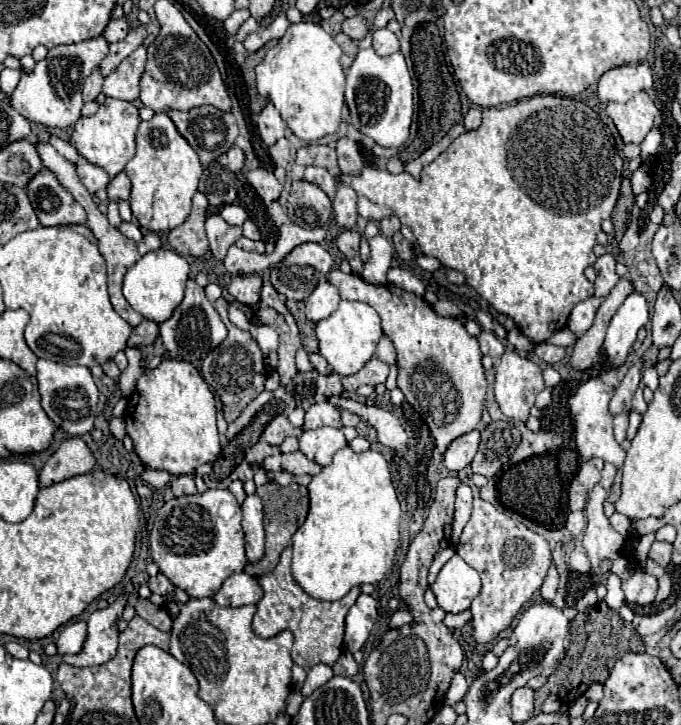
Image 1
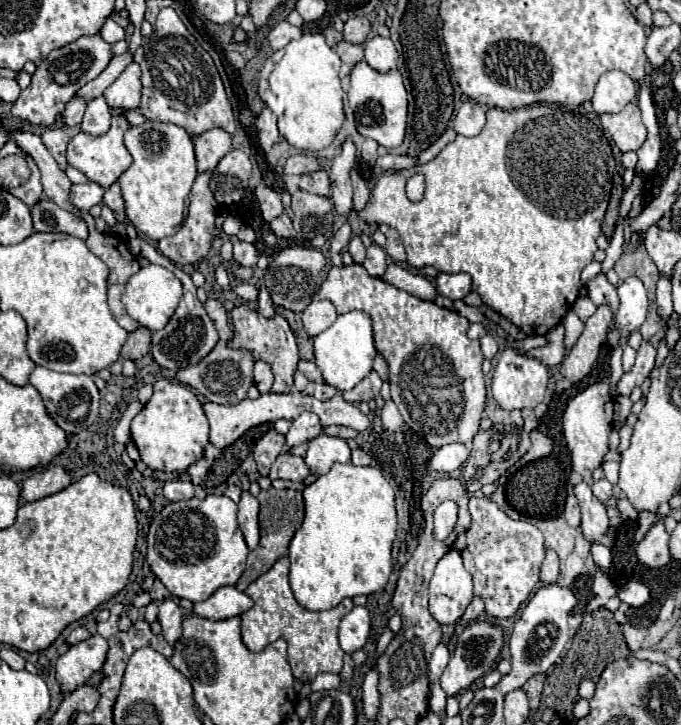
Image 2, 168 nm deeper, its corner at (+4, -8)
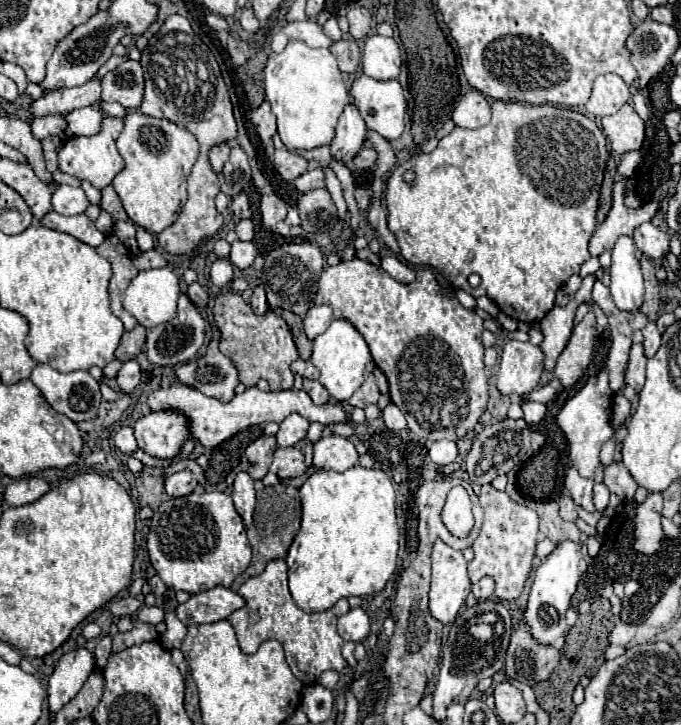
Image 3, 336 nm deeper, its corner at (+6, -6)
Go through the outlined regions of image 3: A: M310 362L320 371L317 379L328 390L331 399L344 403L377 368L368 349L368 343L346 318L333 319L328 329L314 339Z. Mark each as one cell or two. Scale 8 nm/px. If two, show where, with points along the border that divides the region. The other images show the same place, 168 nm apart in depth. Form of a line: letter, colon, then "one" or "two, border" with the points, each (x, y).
A: one

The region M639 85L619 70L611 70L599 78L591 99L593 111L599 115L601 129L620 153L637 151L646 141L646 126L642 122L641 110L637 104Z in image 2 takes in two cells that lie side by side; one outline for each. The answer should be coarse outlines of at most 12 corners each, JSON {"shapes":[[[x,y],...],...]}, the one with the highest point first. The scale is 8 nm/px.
{"shapes":[[[619,70],[599,78],[591,99],[598,114],[616,114],[639,85]],[[637,101],[599,115],[601,129],[620,153],[646,141]]]}

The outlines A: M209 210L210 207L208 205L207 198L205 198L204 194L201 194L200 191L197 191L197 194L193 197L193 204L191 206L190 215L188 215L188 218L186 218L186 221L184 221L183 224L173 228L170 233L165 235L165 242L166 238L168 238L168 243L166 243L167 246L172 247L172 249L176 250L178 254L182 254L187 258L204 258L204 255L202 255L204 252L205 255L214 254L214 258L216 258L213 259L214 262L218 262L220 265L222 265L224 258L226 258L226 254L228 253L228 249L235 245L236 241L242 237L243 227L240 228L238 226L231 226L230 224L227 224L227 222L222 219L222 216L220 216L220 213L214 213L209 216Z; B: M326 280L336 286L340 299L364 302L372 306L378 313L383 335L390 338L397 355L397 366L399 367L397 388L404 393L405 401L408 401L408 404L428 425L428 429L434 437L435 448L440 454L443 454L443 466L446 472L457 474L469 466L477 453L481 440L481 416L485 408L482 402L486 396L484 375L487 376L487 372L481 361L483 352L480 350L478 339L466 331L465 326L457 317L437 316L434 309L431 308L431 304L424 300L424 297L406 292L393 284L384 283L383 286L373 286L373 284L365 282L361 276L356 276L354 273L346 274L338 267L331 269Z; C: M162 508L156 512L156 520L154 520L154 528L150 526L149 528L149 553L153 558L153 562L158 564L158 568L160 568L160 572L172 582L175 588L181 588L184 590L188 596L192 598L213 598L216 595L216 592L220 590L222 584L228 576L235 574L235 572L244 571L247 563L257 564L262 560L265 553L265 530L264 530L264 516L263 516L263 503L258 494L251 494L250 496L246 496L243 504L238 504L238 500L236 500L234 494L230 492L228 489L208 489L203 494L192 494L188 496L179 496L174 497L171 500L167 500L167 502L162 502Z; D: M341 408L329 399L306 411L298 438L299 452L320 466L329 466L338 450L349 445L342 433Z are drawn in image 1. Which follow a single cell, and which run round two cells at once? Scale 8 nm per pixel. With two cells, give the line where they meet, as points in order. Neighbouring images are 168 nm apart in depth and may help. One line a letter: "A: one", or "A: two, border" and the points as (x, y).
A: two, border (207, 214), (204, 220), (204, 231), (208, 242), (208, 253)
B: two, border (480, 428), (472, 429), (456, 437), (447, 446), (443, 455)
C: two, border (241, 505), (242, 516), (240, 525), (244, 535), (244, 555), (247, 562)
D: two, border (301, 429), (314, 428), (321, 425), (330, 425), (340, 429)

